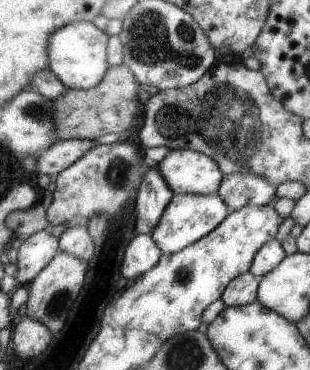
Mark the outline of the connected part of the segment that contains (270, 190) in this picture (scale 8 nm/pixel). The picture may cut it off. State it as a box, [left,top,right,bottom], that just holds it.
[217,173,277,211]

